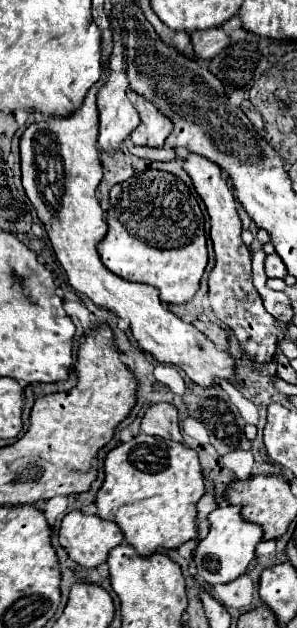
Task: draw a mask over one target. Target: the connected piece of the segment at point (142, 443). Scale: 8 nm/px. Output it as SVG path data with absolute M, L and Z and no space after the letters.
M143 431L127 443L119 443L105 455L105 481L97 491L97 515L107 521L115 521L129 545L137 549L139 555L149 555L159 549L179 547L197 535L197 501L205 495L205 477L199 465L197 451L185 443L169 443L167 439L157 439L155 435L145 435Z

